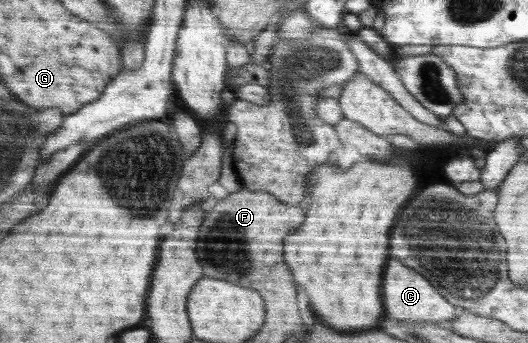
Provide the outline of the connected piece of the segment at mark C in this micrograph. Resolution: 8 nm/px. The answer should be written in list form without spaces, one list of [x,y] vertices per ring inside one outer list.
[[[391,260],[391,270],[387,270],[387,316],[395,321],[410,322],[447,322],[457,318],[459,308],[443,298],[435,288],[427,282],[423,275],[413,272],[397,260]]]

